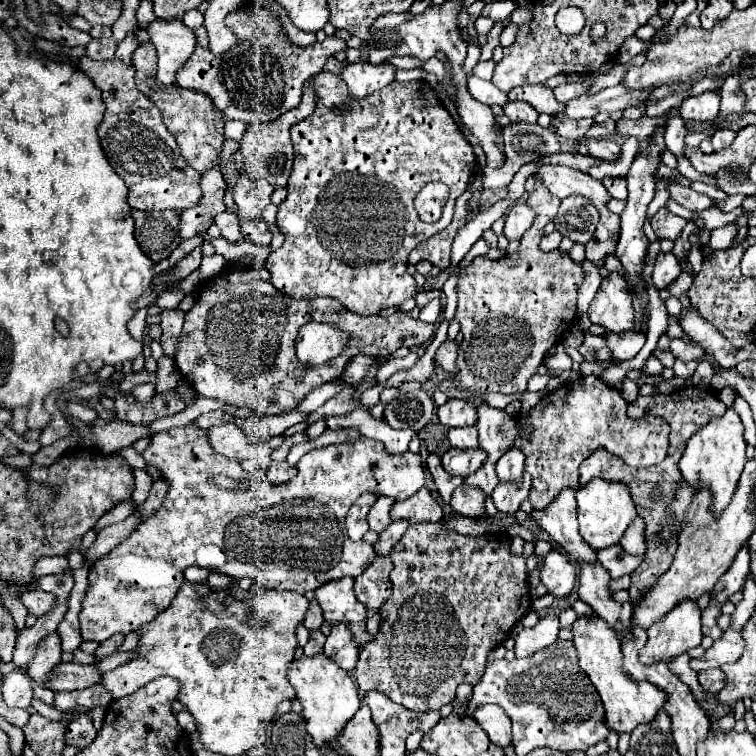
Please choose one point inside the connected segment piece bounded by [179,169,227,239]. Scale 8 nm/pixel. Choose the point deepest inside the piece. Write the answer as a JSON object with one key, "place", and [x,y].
{"place":[197,219]}

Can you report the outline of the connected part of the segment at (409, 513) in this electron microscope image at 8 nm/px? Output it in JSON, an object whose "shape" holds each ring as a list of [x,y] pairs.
{"shape":[[[423,487],[415,495],[405,501],[397,501],[391,507],[393,519],[415,519],[415,521],[431,521],[441,519],[443,511],[441,505],[433,499],[433,495]]]}

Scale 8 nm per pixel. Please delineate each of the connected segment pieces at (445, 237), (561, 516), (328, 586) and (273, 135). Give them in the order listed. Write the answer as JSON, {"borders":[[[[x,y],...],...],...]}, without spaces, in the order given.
{"borders":[[[[481,171],[475,175],[475,179],[471,179],[471,187],[467,187],[467,191],[457,199],[457,203],[455,203],[455,217],[453,217],[451,225],[447,229],[439,231],[437,235],[433,235],[431,239],[419,243],[411,251],[411,255],[409,255],[409,263],[411,265],[415,265],[415,263],[419,263],[423,259],[431,261],[439,269],[445,269],[449,265],[449,259],[451,259],[451,243],[453,243],[459,227],[465,225],[465,215],[467,215],[465,203],[479,189],[483,189],[481,187]]],[[[563,491],[547,511],[533,511],[529,515],[521,509],[514,514],[519,523],[528,517],[539,519],[541,527],[551,535],[553,541],[557,541],[565,553],[581,563],[595,565],[597,561],[597,551],[589,547],[583,537],[579,535],[579,525],[577,525],[577,515],[575,515],[575,491]]],[[[351,577],[331,581],[331,583],[325,583],[323,587],[315,589],[315,599],[319,601],[319,605],[323,609],[323,617],[329,623],[337,623],[337,621],[345,623],[351,629],[355,643],[361,645],[371,639],[371,635],[365,629],[367,609],[355,597],[351,587],[353,587]]],[[[307,80],[303,87],[303,101],[299,107],[283,113],[281,117],[269,121],[269,123],[251,123],[247,125],[247,131],[241,139],[241,155],[243,155],[243,167],[241,173],[247,175],[249,179],[269,179],[273,187],[287,187],[287,179],[291,175],[291,167],[293,167],[293,145],[289,139],[289,129],[291,125],[299,123],[301,119],[305,119],[307,115],[311,115],[311,111],[315,109],[315,97],[311,91],[311,83]]]]}

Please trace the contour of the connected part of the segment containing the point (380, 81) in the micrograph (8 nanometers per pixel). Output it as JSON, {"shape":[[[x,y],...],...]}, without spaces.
{"shape":[[[359,61],[343,69],[343,81],[347,83],[349,91],[355,97],[365,97],[389,85],[395,79],[395,73],[397,73],[397,67],[389,61],[381,61],[381,63]]]}

